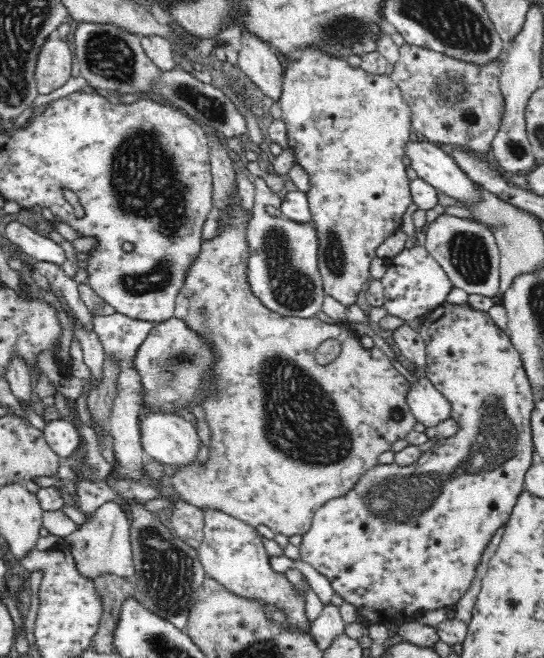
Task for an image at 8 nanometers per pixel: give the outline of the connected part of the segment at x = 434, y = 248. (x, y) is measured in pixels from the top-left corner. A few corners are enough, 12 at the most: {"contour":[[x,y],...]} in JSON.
{"contour":[[445,213],[422,245],[454,288],[498,295],[493,232]]}

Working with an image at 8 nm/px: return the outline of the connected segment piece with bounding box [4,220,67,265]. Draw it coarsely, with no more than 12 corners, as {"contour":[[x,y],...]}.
{"contour":[[17,220],[4,238],[33,261],[61,264],[62,246]]}

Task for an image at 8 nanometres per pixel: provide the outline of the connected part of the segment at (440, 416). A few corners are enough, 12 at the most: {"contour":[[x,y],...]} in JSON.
{"contour":[[415,370],[409,405],[436,429],[454,419],[452,403]]}

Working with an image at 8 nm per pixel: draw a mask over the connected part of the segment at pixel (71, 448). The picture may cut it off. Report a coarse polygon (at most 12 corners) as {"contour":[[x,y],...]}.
{"contour":[[64,418],[42,432],[52,452],[66,461],[82,439]]}

